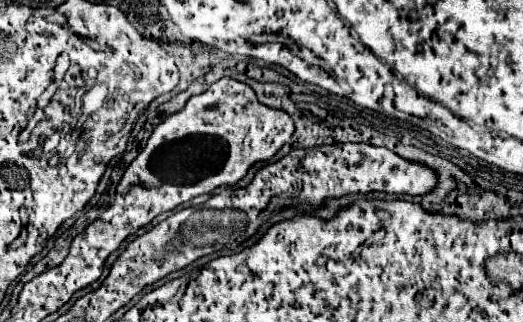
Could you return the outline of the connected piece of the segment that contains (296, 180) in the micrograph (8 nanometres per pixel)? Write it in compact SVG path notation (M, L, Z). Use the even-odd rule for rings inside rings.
M333 144L333 146L315 146L315 148L295 148L281 160L265 164L253 176L245 188L237 188L237 210L247 216L247 226L239 232L241 242L257 232L263 224L261 210L271 206L271 198L277 194L305 196L311 204L319 204L321 198L343 196L355 192L409 192L413 196L429 192L437 186L435 172L425 164L409 162L397 156L387 148L377 148L371 144ZM269 204L269 206L267 206Z

